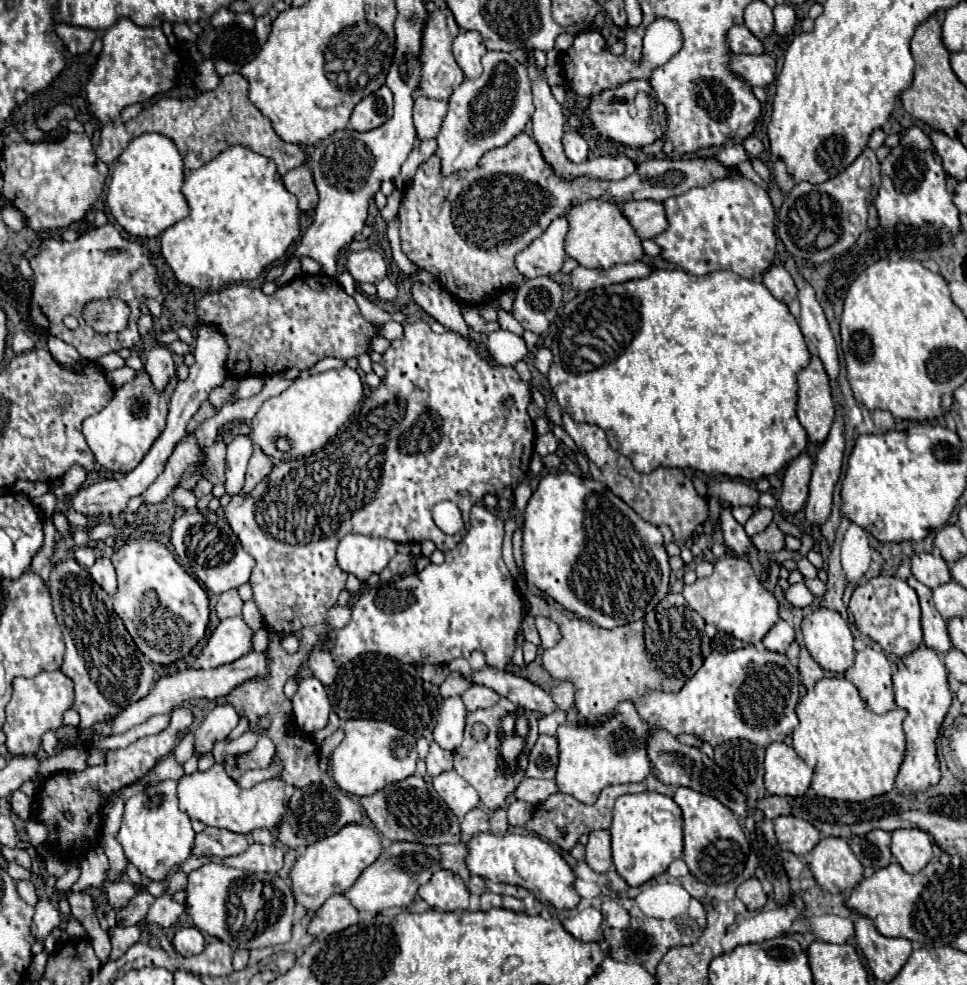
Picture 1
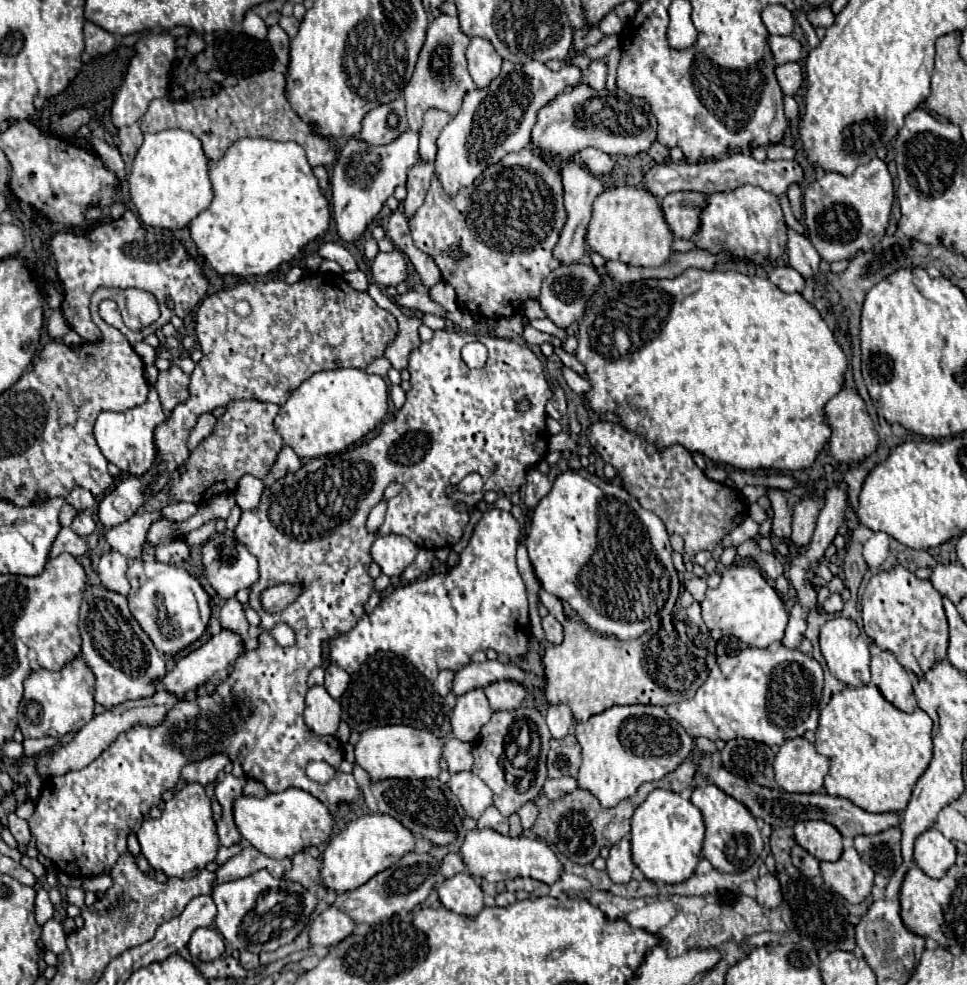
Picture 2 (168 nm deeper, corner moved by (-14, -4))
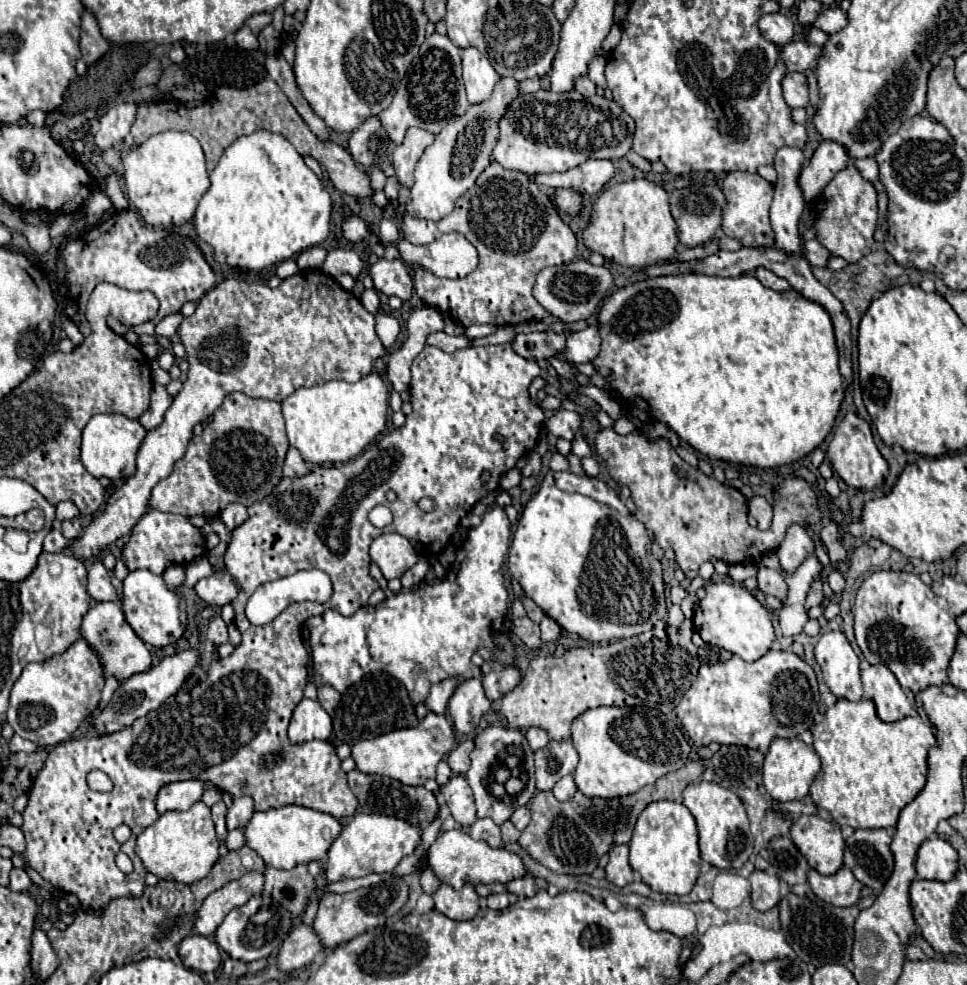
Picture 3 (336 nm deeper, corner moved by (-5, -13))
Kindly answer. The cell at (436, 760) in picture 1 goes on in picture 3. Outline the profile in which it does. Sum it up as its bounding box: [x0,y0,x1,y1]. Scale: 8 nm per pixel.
[447,741,473,775]

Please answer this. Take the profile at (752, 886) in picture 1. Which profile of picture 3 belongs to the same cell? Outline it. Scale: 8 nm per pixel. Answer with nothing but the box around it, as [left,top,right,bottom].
[749,871,781,911]

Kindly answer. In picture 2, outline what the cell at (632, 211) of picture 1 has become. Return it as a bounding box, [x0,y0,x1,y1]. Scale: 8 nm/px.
[662,192,708,238]

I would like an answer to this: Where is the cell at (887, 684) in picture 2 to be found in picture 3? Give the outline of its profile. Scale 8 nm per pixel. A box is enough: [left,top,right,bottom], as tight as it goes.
[861,665,913,721]

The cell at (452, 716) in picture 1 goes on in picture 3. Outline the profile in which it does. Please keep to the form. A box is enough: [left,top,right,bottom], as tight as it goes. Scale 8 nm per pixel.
[447,679,491,735]

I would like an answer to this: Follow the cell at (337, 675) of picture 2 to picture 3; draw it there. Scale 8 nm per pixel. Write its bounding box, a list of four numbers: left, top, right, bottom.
[317,685,341,715]

